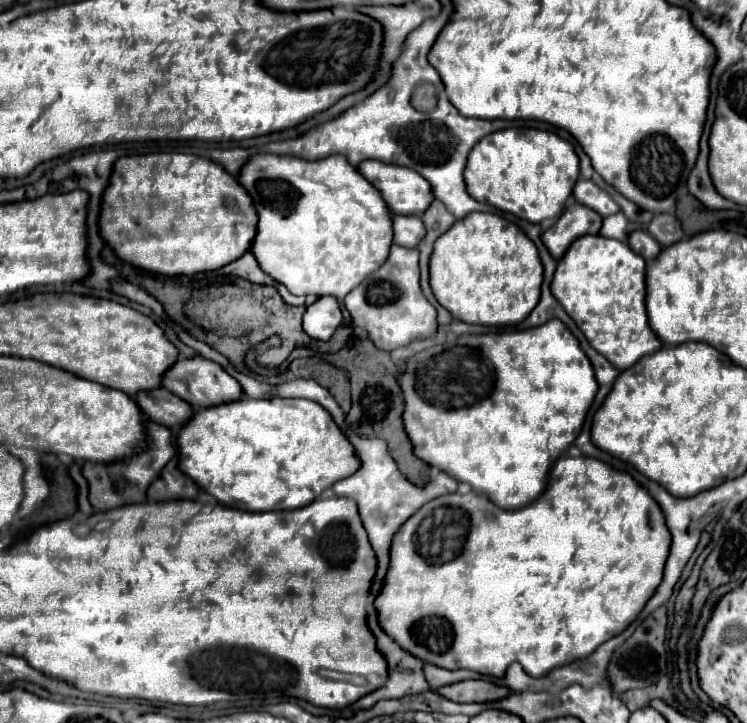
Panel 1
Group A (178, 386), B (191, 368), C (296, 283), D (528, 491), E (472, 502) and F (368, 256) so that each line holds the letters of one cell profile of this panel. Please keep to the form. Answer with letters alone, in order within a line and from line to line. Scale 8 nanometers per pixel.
A B
C F
D
E

